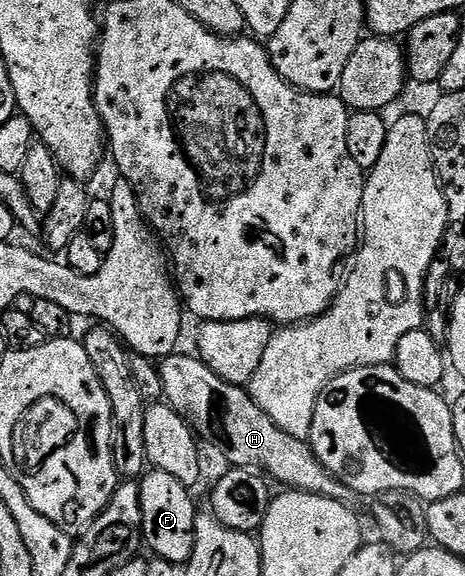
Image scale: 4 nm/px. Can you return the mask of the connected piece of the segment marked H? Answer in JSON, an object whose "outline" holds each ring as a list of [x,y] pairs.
{"outline":[[[178,355],[164,356],[157,361],[165,403],[185,418],[203,441],[219,444],[227,465],[261,470],[271,481],[279,480],[290,490],[320,494],[333,500],[347,499],[348,489],[319,462],[309,443],[280,430],[243,385],[229,384],[197,355]]]}

